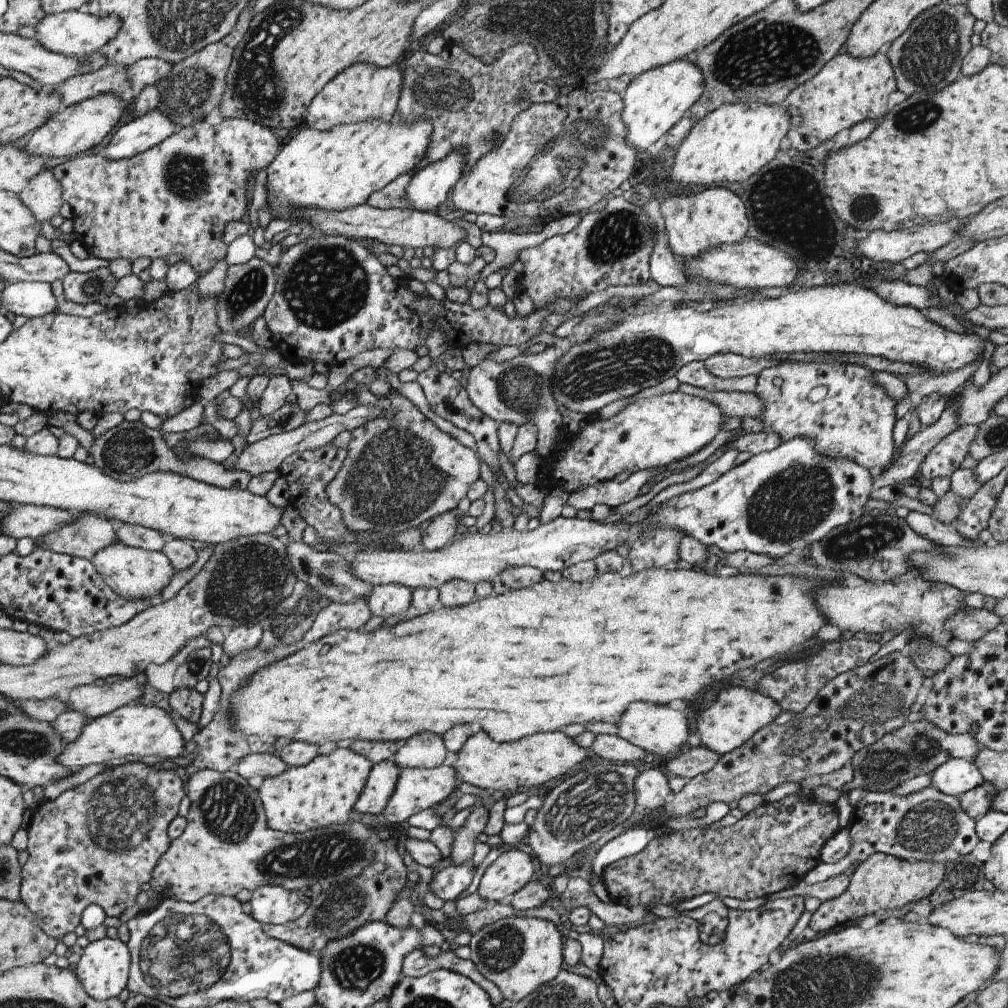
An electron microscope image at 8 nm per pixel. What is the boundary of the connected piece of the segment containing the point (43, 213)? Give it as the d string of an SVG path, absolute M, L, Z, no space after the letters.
M42 169L18 196L40 224L59 214L64 201L61 184L53 169Z

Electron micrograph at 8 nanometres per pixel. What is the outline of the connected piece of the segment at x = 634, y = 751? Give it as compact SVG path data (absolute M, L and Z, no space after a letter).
M607 734L596 735L593 745L588 750L610 762L632 764L636 760L642 760L647 753L643 748L633 745L621 736Z

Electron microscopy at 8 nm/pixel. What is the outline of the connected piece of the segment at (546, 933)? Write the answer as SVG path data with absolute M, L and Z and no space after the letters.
M526 916L500 919L472 935L471 959L480 974L498 986L506 1004L517 1003L563 970L562 933L563 930L547 919Z

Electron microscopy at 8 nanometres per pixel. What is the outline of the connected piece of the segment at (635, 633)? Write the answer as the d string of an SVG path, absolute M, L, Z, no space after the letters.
M675 567L649 568L645 571L633 572L629 576L622 576L618 572L607 572L582 582L572 582L563 578L555 583L542 579L528 588L512 589L506 594L490 594L464 606L452 608L442 606L424 616L419 614L412 620L407 619L408 622L397 623L396 626L381 626L374 632L340 629L316 642L304 645L290 656L259 668L244 679L244 682L241 682L229 698L231 728L245 735L272 737L276 740L288 738L292 741L304 741L322 746L326 742L332 742L332 740L338 742L346 738L392 741L401 744L419 732L430 731L442 736L453 726L474 724L474 722L478 722L481 729L489 734L492 740L499 743L514 742L536 733L560 731L562 726L568 726L572 722L576 724L576 722L602 720L602 722L616 724L622 712L628 708L628 704L636 703L636 700L654 702L659 705L667 705L671 700L690 702L695 700L699 694L700 686L704 688L716 678L722 680L742 668L754 666L766 658L776 658L780 654L791 654L784 659L788 660L811 651L804 649L795 654L790 652L792 648L802 646L807 640L814 638L814 634L828 623L825 617L818 612L815 600L815 592L827 585L836 585L836 583L828 583L820 578L808 580L806 577L793 576L742 576L742 573L740 576L724 577L723 573L713 575L706 571Z

